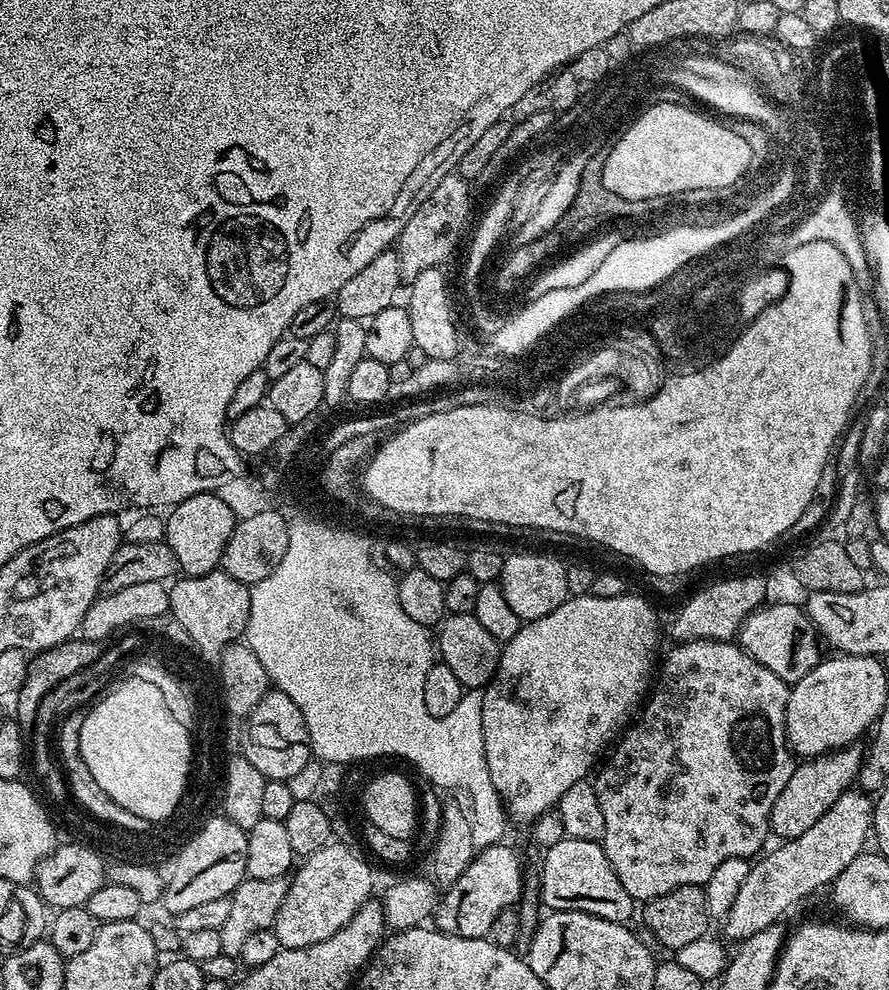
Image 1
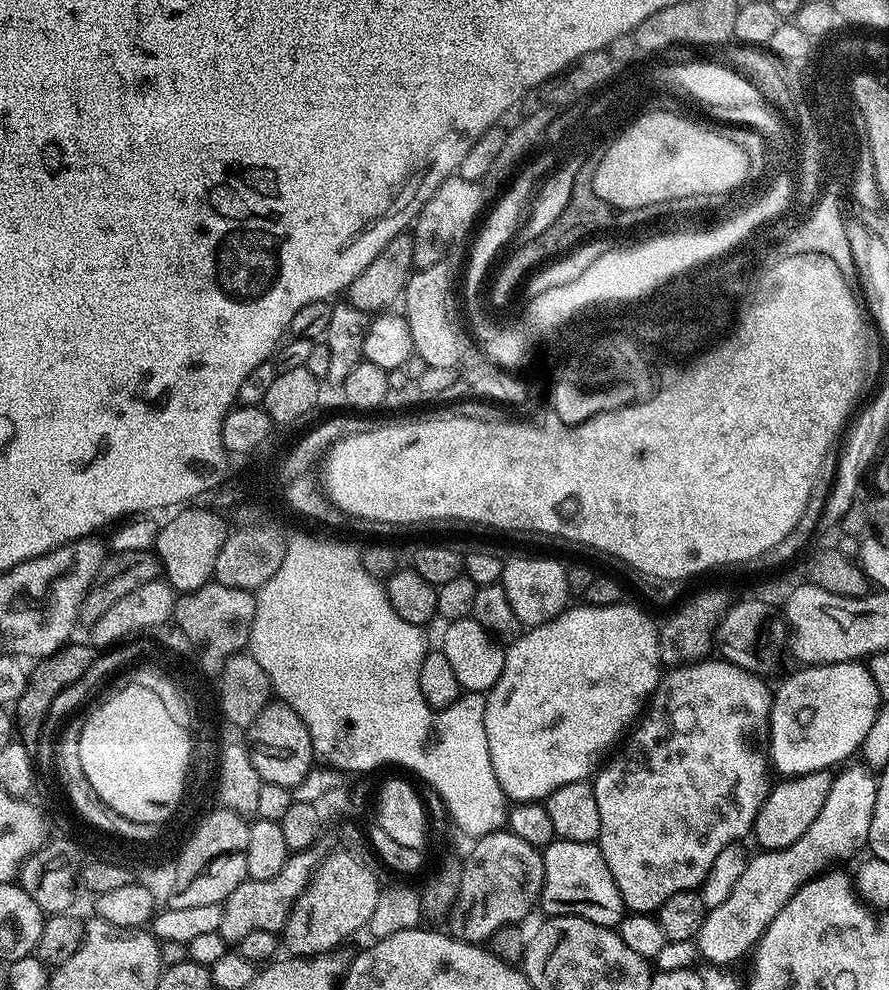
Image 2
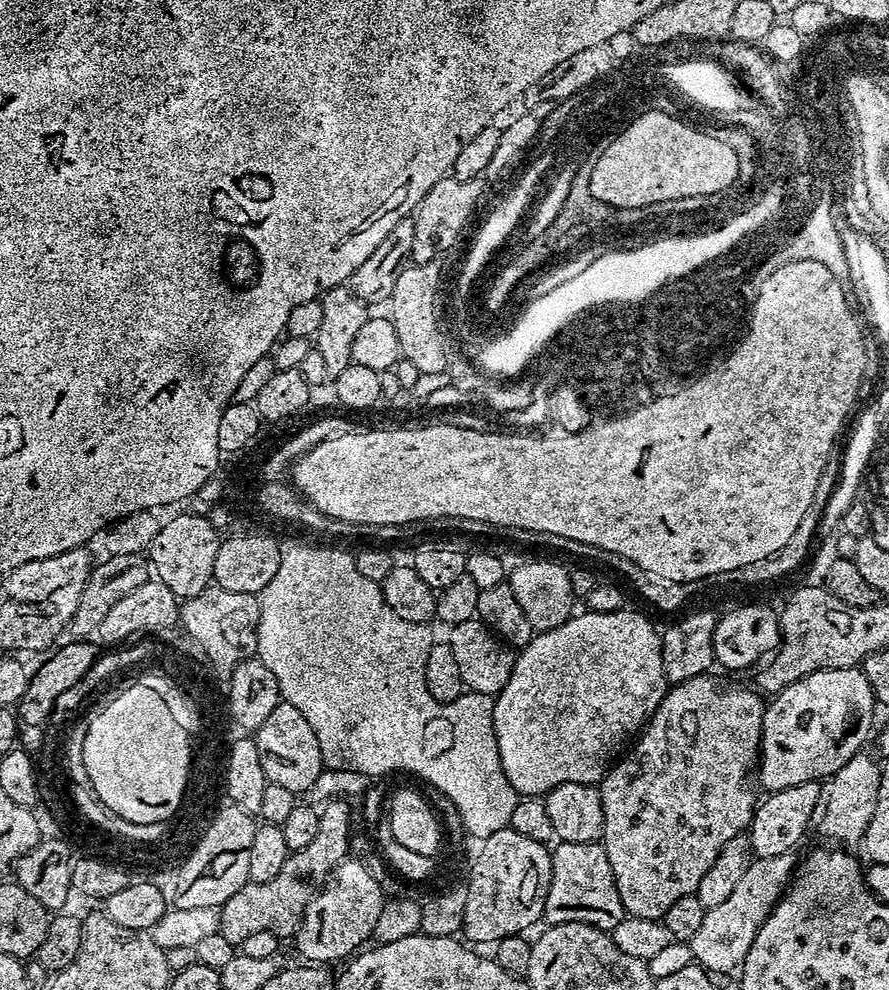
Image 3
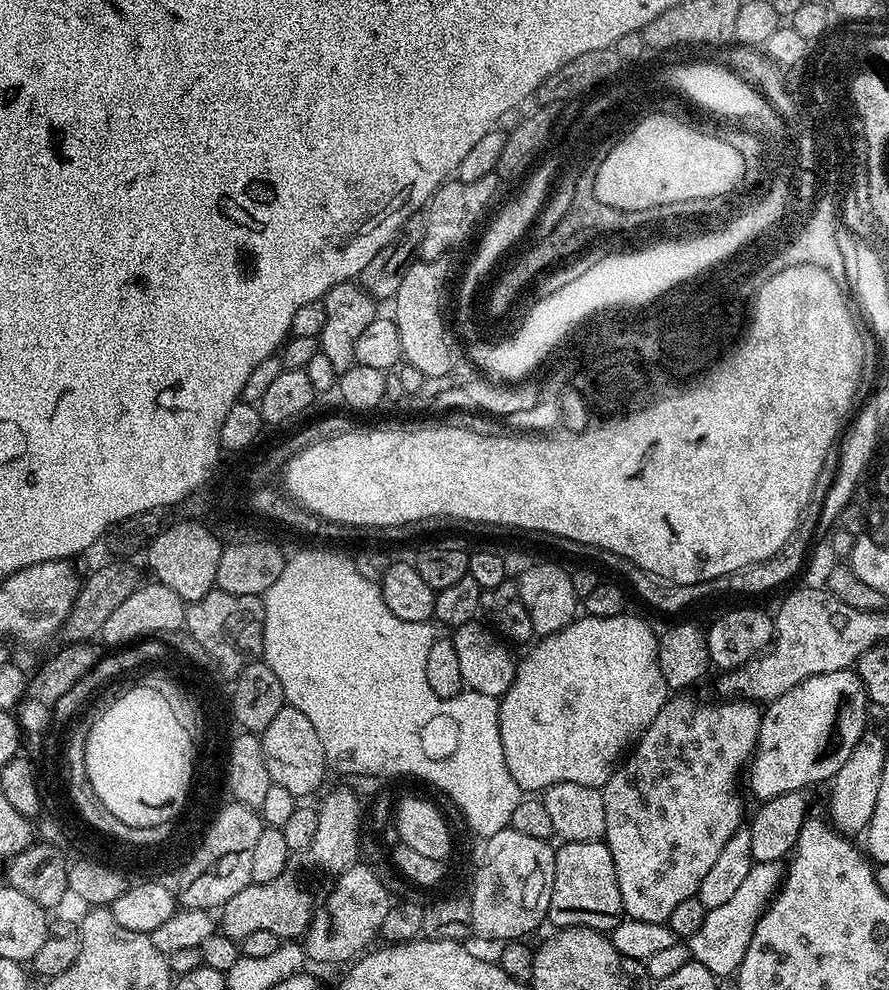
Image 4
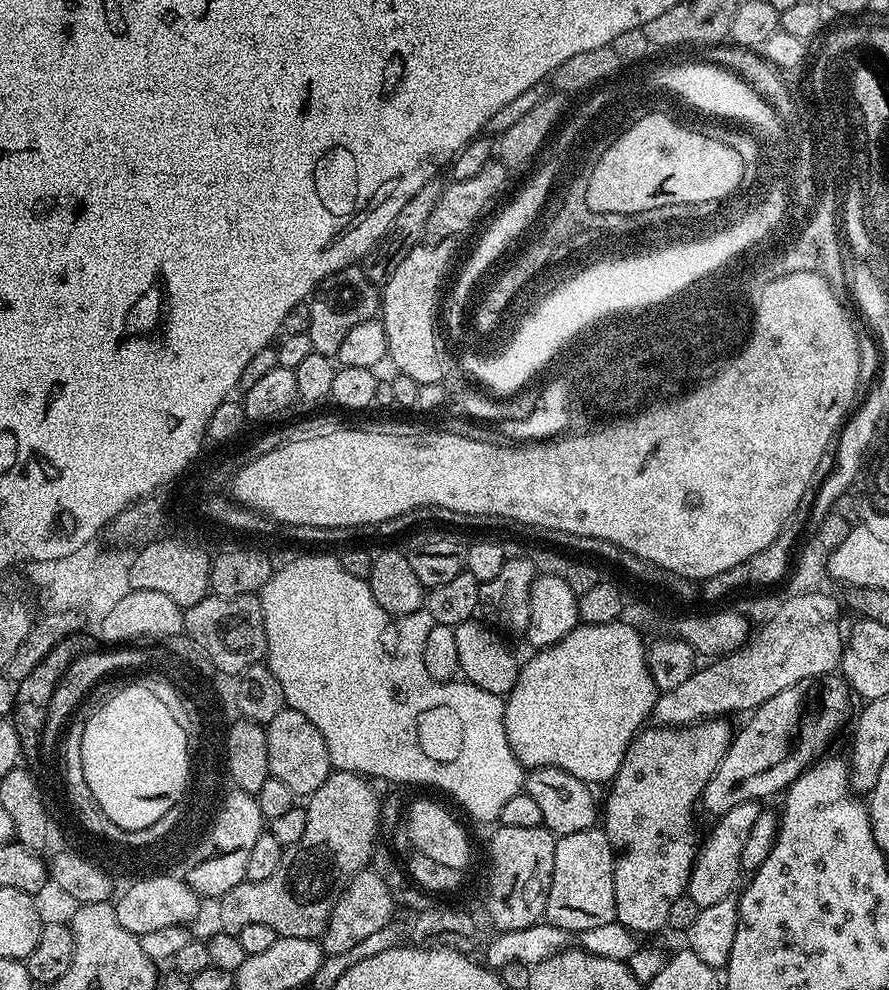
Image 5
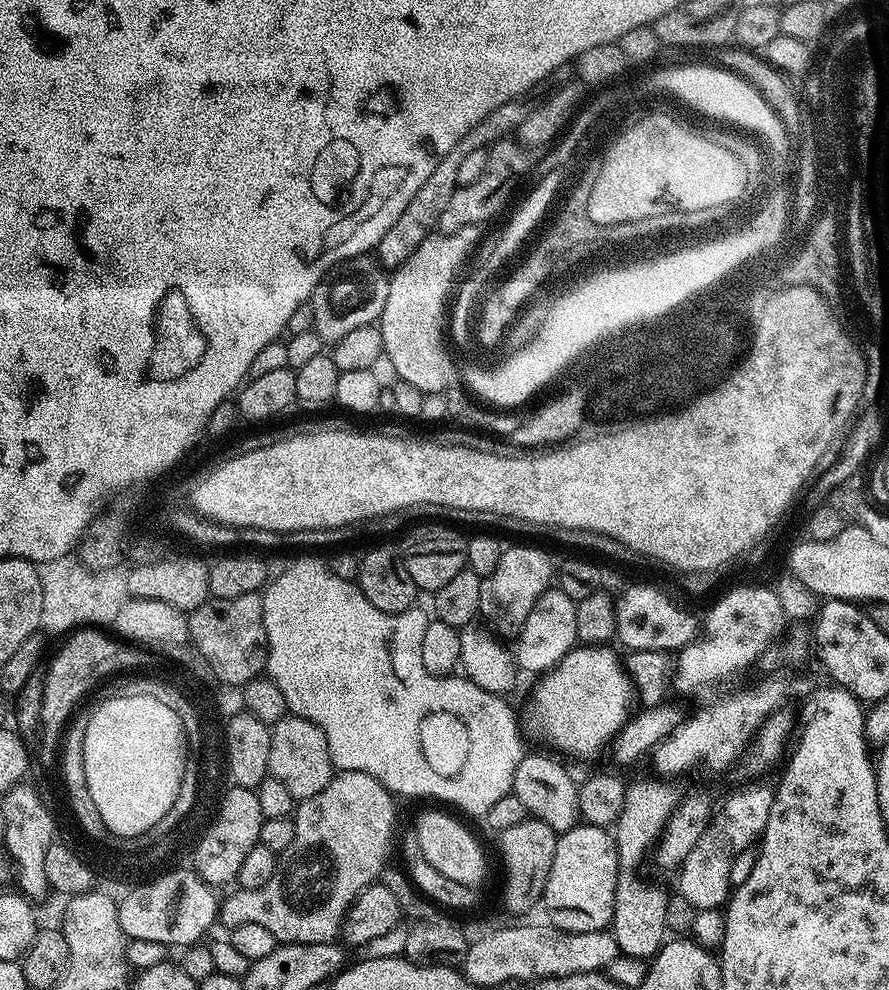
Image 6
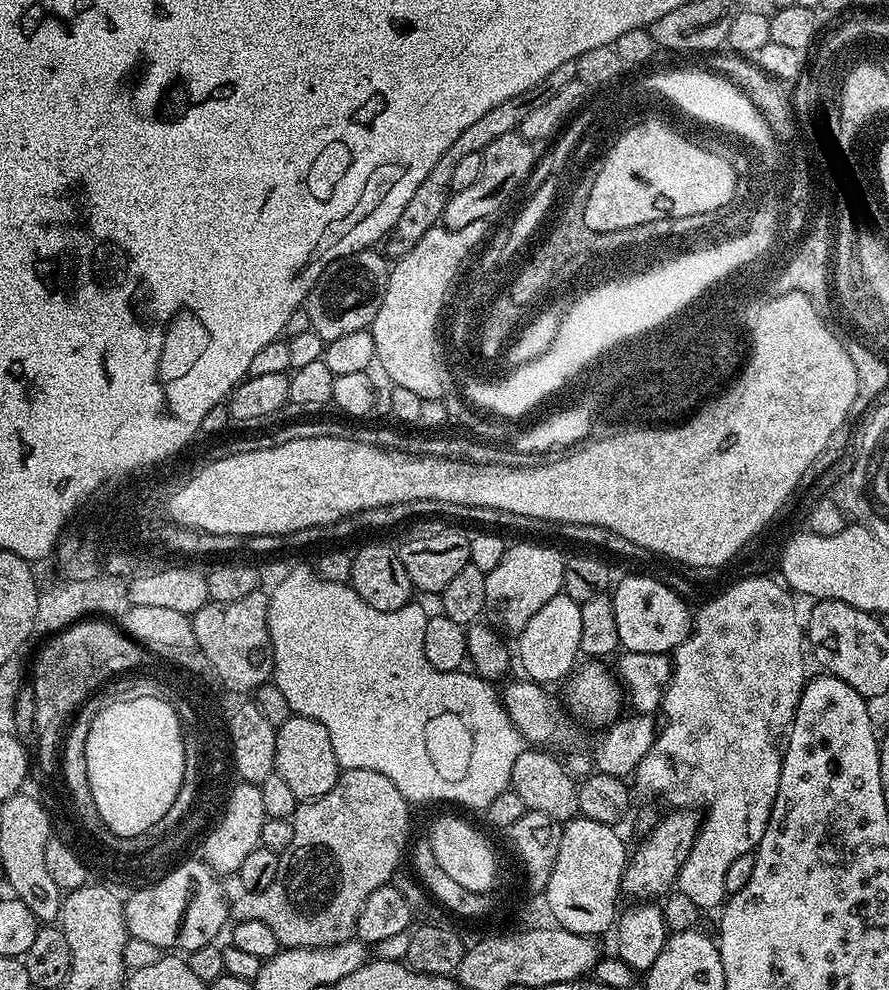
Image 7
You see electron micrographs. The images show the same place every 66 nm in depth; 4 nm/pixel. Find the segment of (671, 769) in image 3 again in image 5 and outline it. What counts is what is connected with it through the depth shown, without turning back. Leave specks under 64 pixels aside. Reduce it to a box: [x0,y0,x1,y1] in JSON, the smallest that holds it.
[602,718,734,934]

